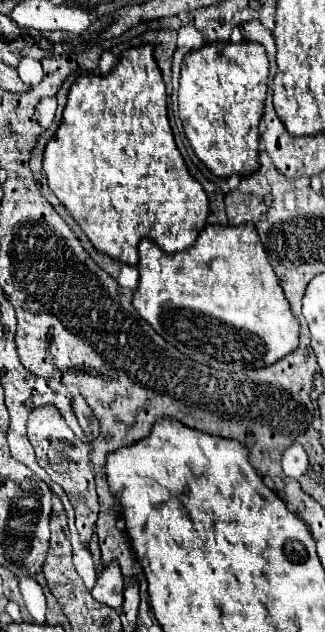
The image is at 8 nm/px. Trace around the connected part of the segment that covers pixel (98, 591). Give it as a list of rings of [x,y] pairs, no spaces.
[[[109,563],[97,577],[97,581],[91,589],[91,595],[103,605],[119,609],[123,603],[123,587],[125,587],[125,583],[123,583],[123,575],[119,571],[119,563]]]

